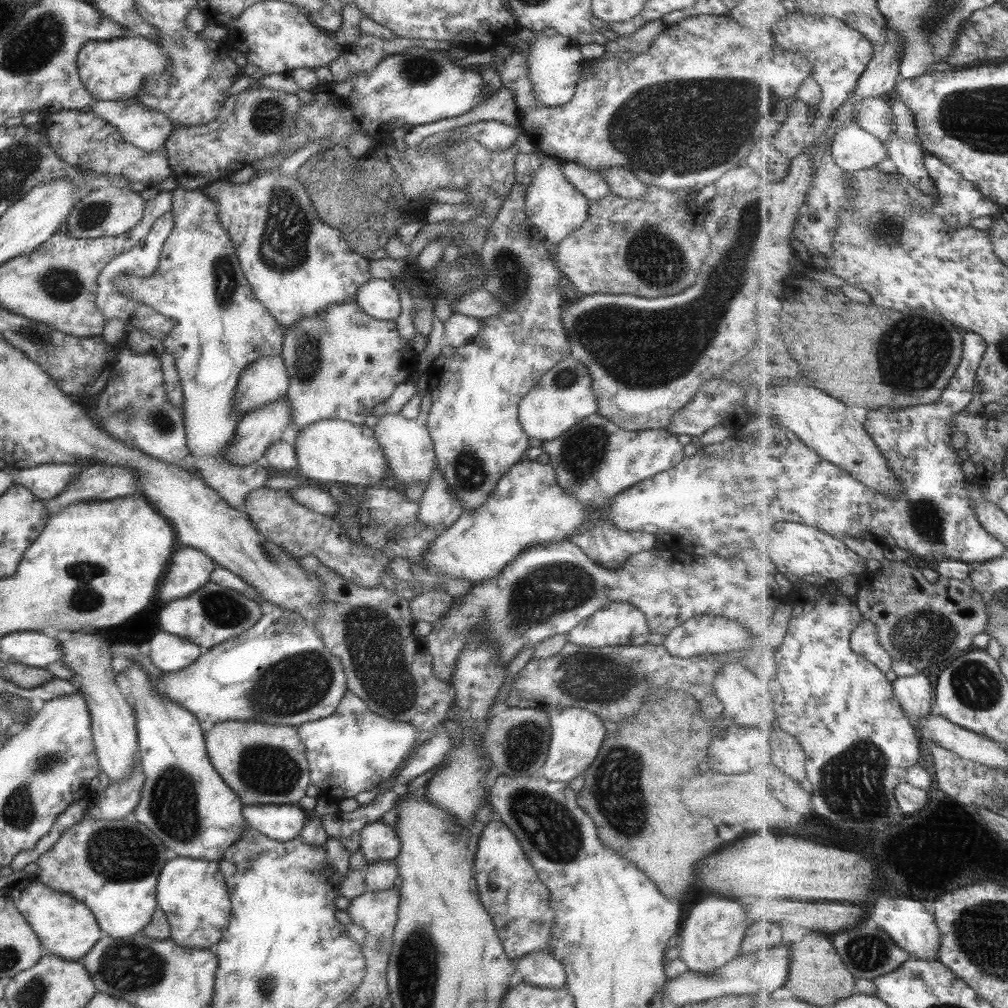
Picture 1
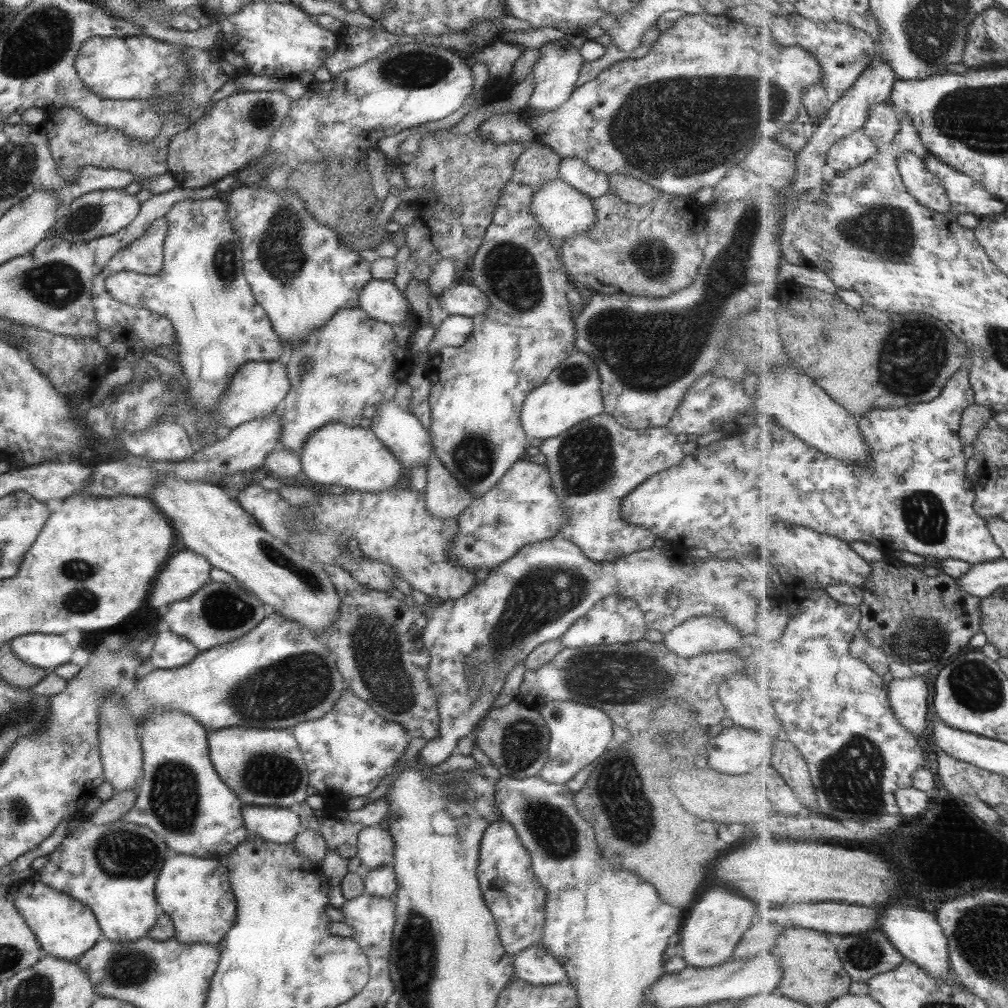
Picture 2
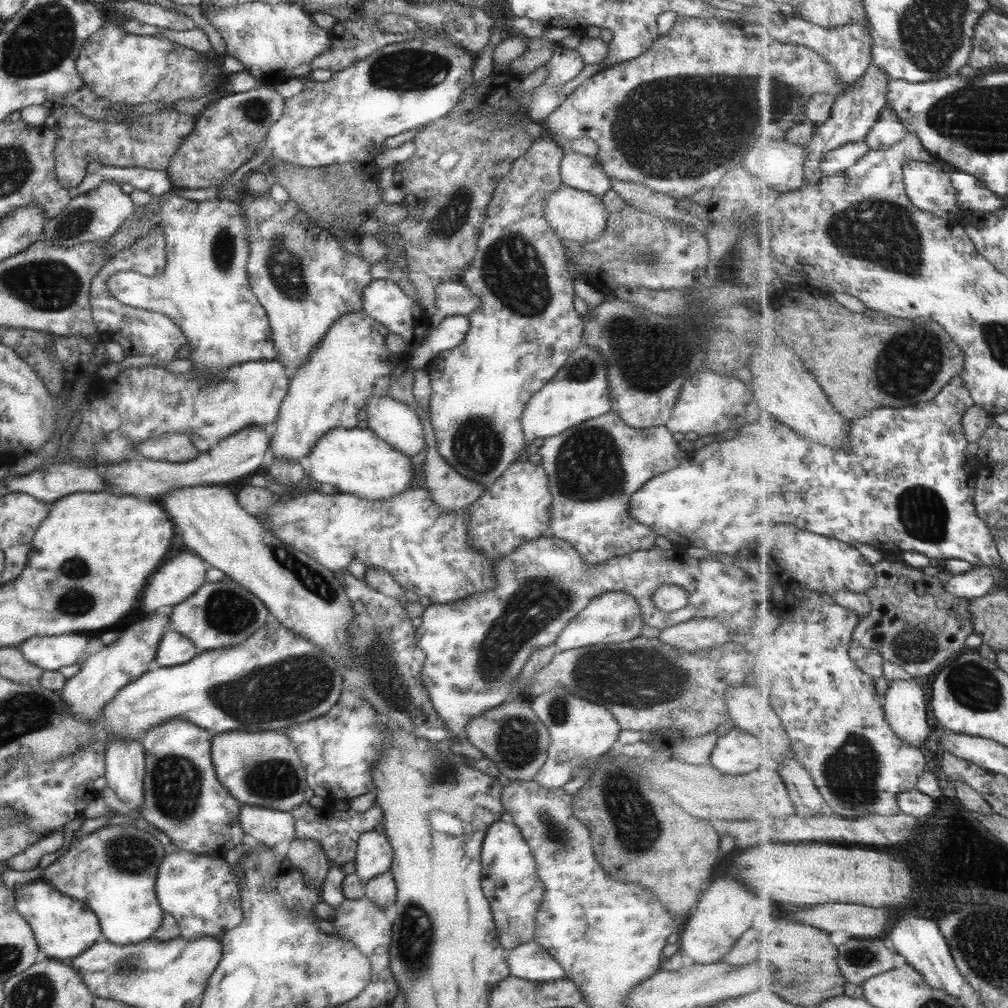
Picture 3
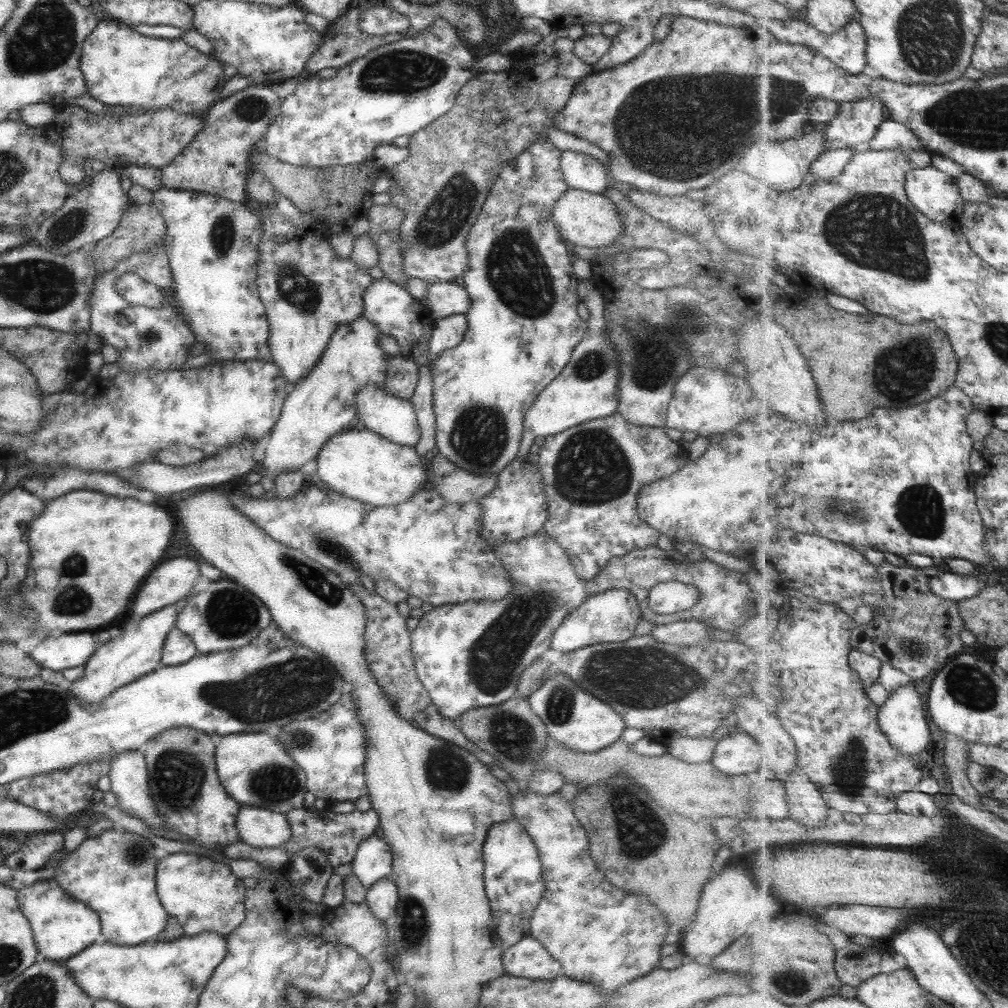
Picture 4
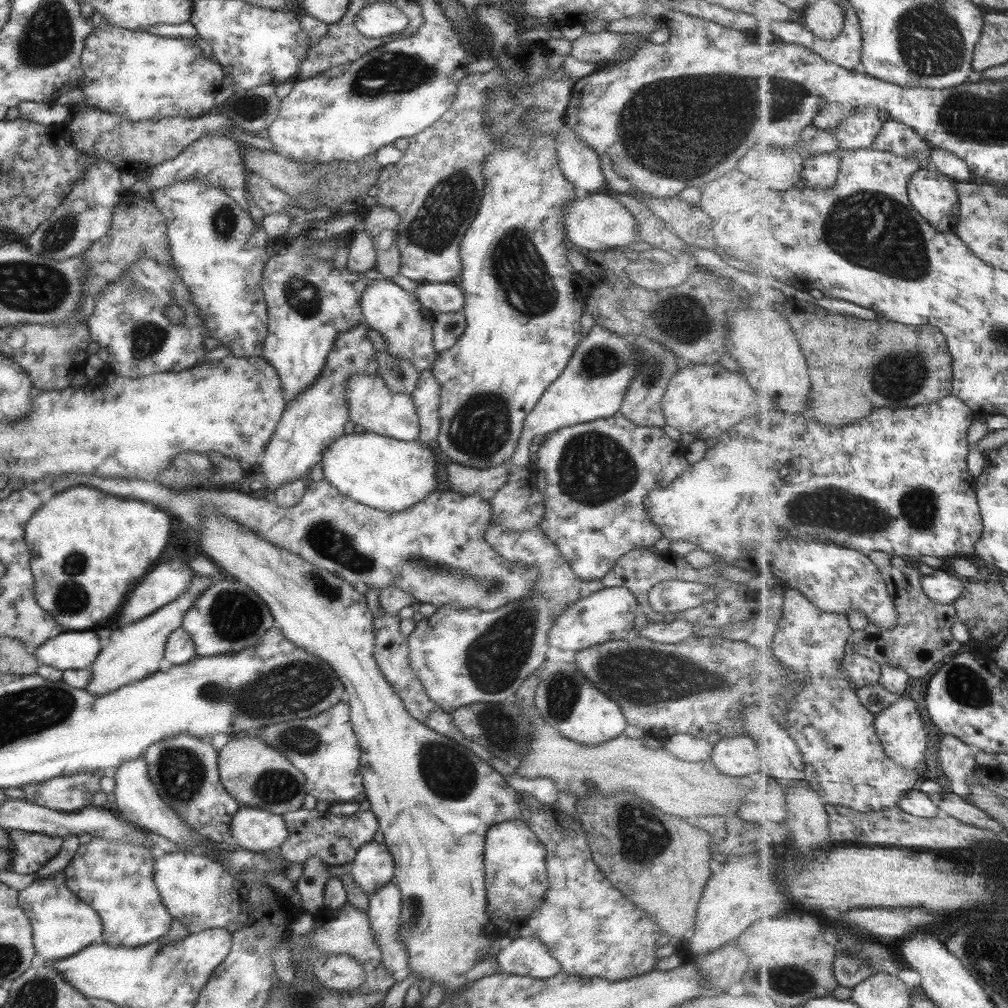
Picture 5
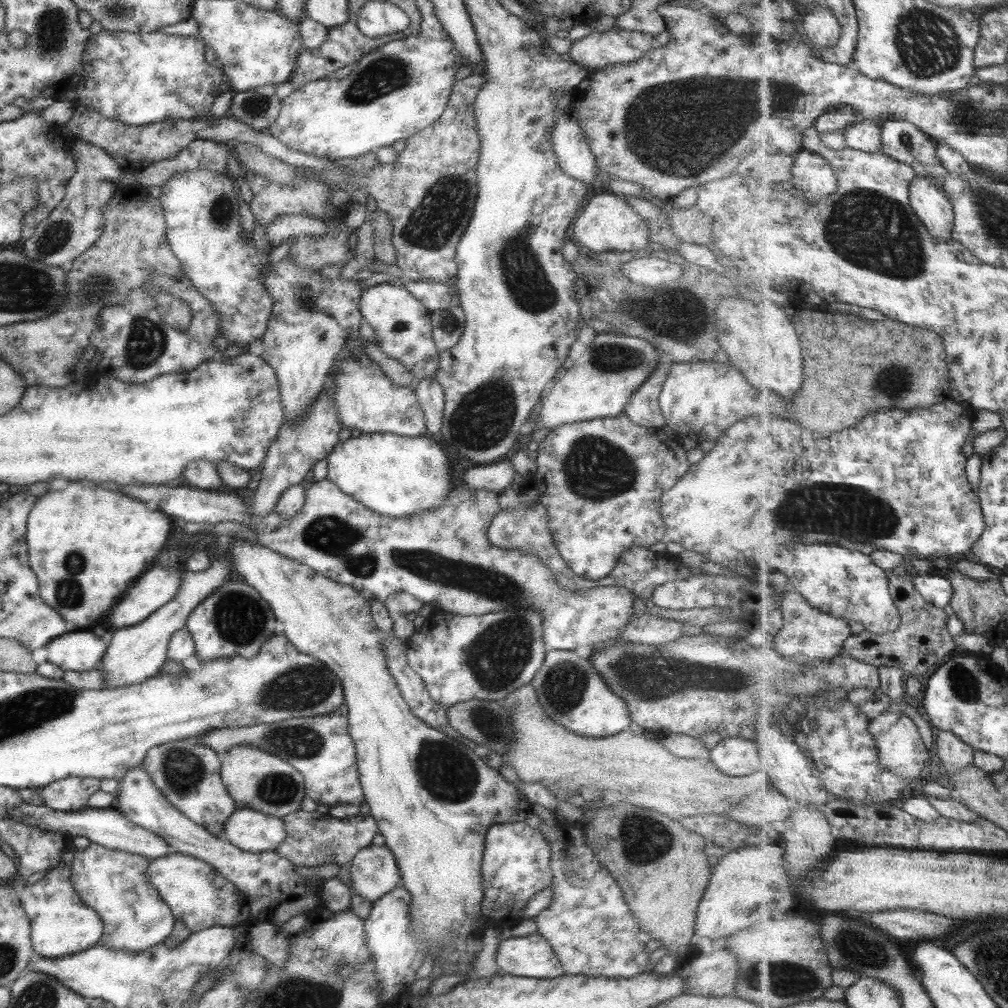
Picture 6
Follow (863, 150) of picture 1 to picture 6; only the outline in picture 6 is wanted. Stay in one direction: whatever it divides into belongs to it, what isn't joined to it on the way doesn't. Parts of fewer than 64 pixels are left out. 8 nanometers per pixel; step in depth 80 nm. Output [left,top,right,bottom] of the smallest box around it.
[788,148,838,204]

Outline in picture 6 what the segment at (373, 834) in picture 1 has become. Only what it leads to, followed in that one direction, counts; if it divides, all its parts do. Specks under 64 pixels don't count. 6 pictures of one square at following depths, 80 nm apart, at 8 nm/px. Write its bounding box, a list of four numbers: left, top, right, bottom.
[349,845,399,905]

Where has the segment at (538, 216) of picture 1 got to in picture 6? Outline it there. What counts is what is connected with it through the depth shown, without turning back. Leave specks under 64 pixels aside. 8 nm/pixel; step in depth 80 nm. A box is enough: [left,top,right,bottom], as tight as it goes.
[569,193,653,256]

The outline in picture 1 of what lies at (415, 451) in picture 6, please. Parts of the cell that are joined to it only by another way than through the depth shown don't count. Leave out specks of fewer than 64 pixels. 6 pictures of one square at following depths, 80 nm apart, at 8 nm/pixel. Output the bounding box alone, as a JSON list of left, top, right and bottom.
[292,420,390,491]

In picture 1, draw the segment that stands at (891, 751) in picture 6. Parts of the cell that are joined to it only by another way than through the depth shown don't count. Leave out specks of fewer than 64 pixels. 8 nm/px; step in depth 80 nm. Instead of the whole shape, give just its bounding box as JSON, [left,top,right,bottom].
[892,673,935,727]

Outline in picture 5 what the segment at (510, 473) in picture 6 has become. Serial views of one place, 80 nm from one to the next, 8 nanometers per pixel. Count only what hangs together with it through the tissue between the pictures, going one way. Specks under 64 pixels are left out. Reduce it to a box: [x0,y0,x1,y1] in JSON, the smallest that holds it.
[445,462,508,500]

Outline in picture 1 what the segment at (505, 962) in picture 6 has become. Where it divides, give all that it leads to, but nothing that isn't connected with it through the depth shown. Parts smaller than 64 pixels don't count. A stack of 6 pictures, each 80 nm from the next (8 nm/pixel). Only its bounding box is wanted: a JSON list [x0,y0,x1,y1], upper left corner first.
[515,951,566,988]

